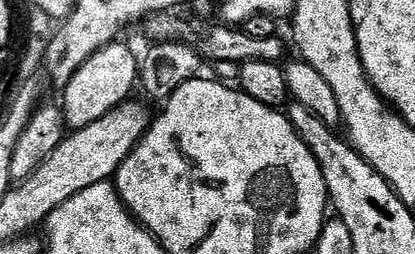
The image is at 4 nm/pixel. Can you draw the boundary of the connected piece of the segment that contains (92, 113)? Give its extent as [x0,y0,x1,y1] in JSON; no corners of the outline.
[63,42,139,130]

